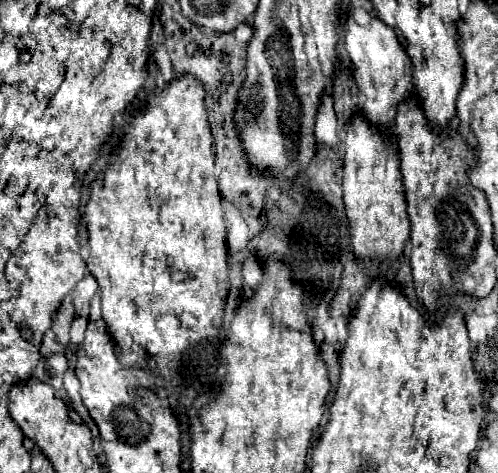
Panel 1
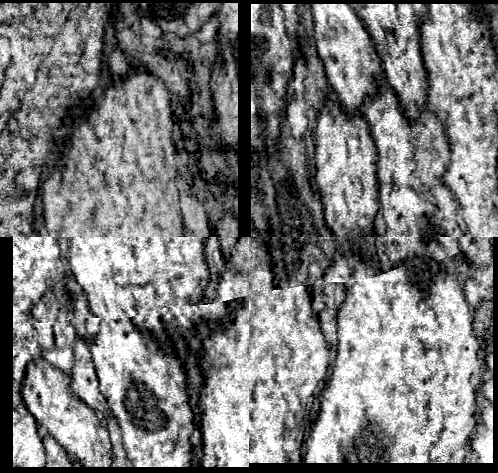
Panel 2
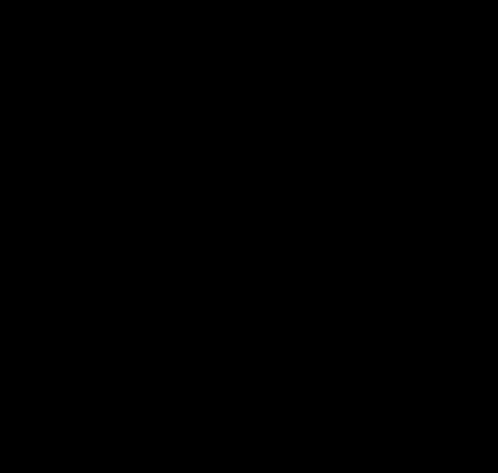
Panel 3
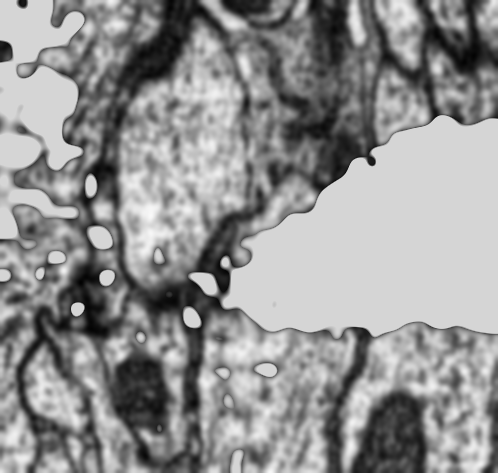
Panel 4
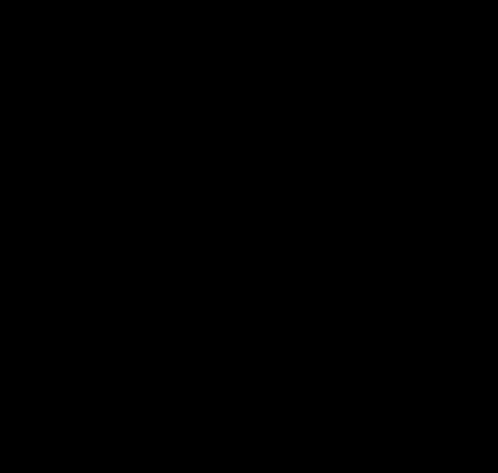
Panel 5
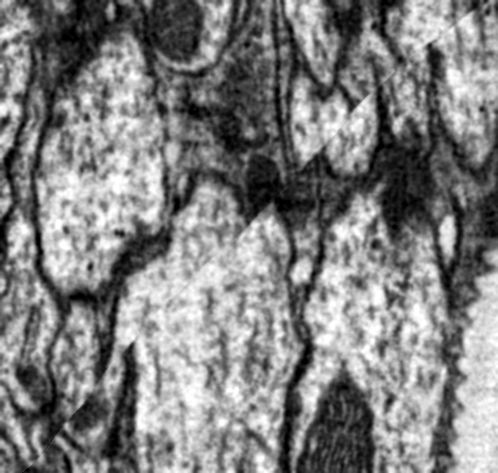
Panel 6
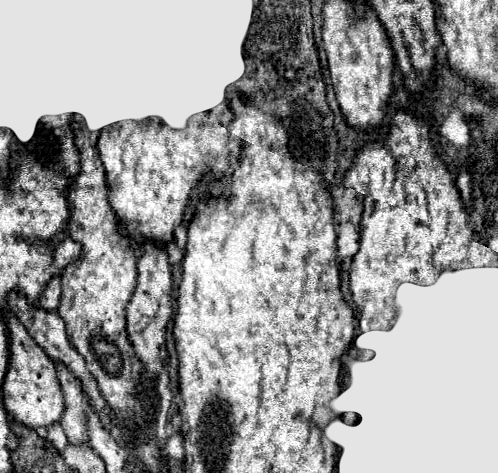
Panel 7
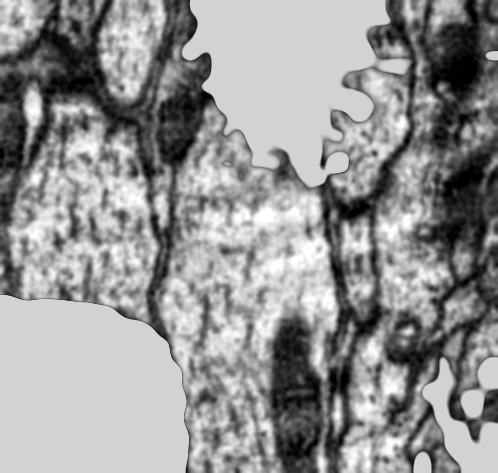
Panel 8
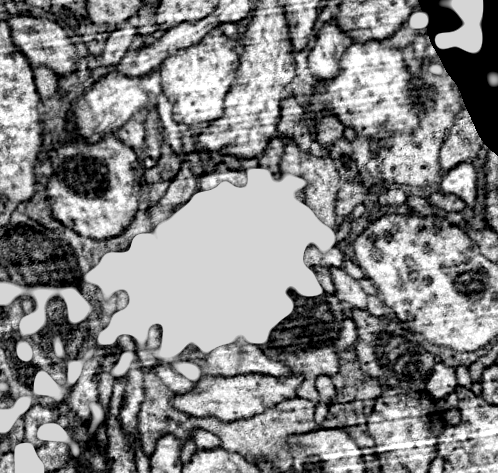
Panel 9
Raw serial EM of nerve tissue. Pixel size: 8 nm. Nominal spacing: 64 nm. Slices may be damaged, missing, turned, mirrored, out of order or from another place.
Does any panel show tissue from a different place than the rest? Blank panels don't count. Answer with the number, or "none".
9

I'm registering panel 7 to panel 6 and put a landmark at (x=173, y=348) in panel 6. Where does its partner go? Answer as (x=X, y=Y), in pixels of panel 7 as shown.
(x=220, y=335)

